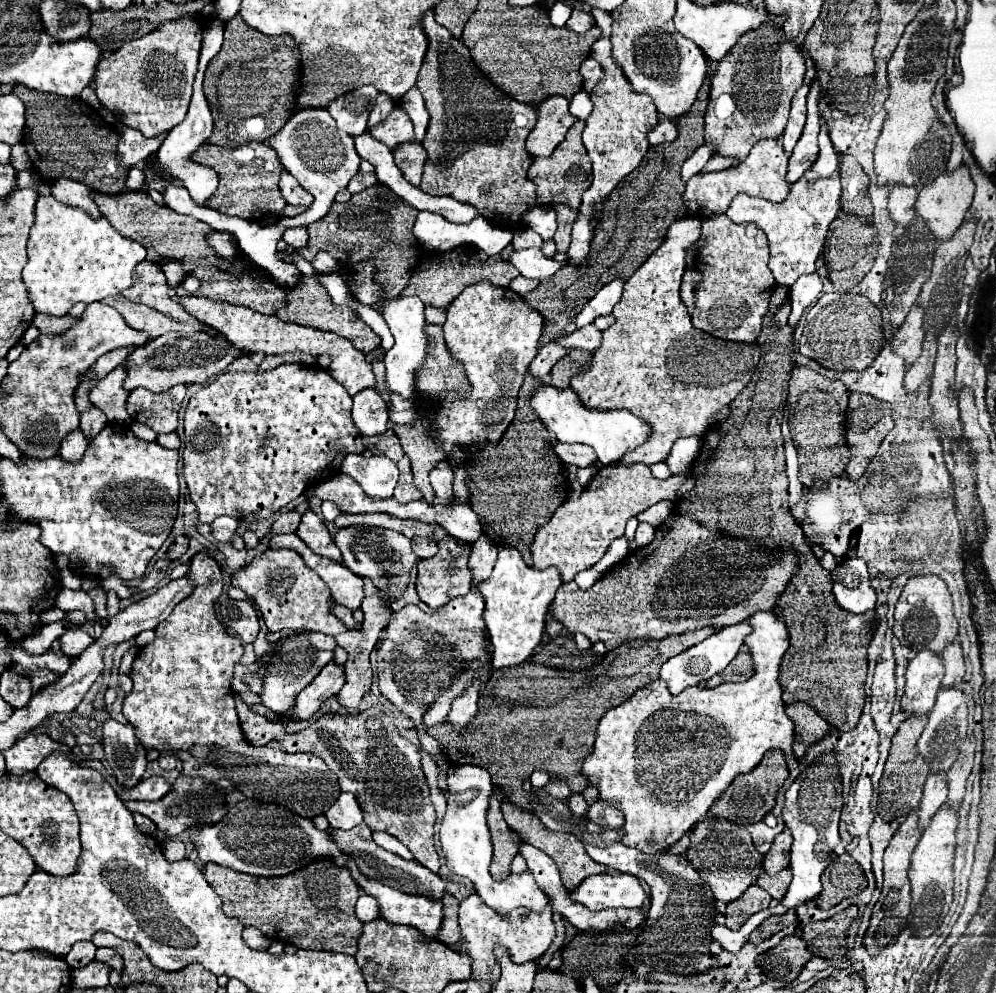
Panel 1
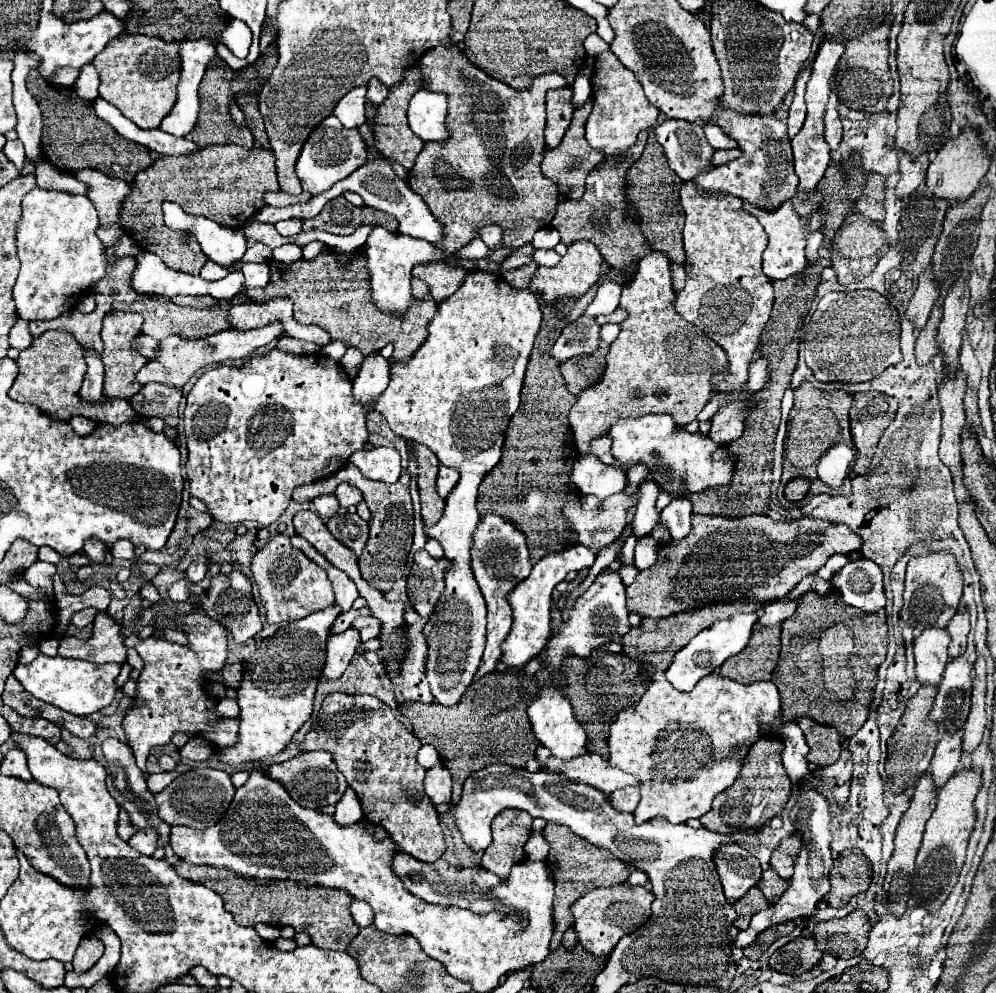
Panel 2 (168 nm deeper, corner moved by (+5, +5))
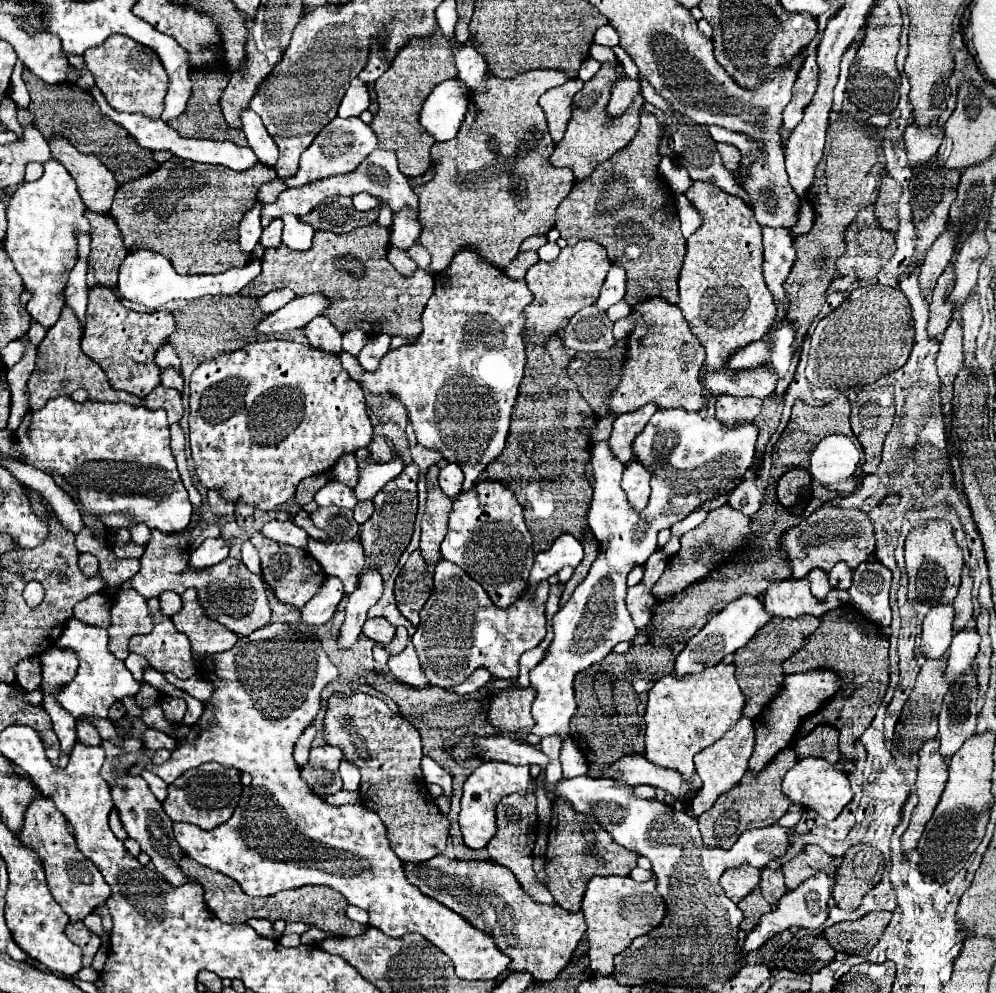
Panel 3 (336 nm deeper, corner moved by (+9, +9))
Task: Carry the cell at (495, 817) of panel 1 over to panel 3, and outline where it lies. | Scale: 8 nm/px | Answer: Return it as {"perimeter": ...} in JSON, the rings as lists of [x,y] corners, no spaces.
{"perimeter":[[[508,795],[504,797],[498,807],[496,807],[496,835],[492,837],[492,841],[488,843],[488,853],[490,859],[498,865],[508,867],[518,883],[522,885],[522,889],[528,893],[528,897],[532,897],[536,903],[544,903],[544,905],[556,905],[554,897],[550,895],[550,891],[544,885],[538,885],[534,881],[534,871],[532,871],[532,849],[534,849],[534,841],[536,841],[536,797],[522,797],[522,795]]]}

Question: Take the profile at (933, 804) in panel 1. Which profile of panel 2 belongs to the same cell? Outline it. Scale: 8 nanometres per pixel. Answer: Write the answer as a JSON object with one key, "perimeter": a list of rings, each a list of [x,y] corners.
{"perimeter":[[[944,731],[936,745],[936,753],[932,757],[930,773],[934,777],[936,787],[942,787],[948,777],[952,777],[960,765],[962,757],[962,731]]]}

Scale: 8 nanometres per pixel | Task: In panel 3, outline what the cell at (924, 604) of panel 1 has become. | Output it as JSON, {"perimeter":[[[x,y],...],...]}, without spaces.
{"perimeter":[[[930,521],[914,527],[906,537],[906,573],[908,573],[908,599],[934,605],[950,605],[960,587],[960,573],[964,567],[962,551],[946,521]]]}

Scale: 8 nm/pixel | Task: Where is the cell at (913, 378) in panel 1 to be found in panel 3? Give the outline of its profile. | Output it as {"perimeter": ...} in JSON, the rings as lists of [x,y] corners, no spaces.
{"perimeter":[[[948,265],[942,273],[942,277],[938,279],[934,293],[932,293],[932,301],[930,301],[930,317],[928,317],[928,335],[936,341],[940,341],[942,333],[946,331],[950,319],[952,319],[952,305],[948,303],[948,295],[954,287],[954,269],[952,265]]]}

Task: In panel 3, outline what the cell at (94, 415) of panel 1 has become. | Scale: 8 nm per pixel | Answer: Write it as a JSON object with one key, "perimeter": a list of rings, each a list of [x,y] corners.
{"perimeter":[[[78,233],[78,261],[70,273],[64,295],[66,295],[66,305],[72,307],[72,311],[76,313],[82,327],[84,327],[86,303],[88,303],[88,285],[86,285],[88,253],[90,253],[90,237],[84,233]]]}

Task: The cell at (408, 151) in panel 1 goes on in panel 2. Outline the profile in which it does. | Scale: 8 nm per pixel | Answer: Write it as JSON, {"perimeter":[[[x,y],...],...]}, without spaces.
{"perimeter":[[[412,65],[404,71],[404,77],[398,85],[394,85],[388,93],[388,97],[380,103],[378,107],[378,115],[376,115],[376,123],[372,129],[372,135],[374,135],[374,143],[376,143],[376,149],[380,155],[384,155],[386,159],[392,159],[396,163],[400,163],[406,171],[412,169],[418,153],[424,149],[424,141],[420,141],[408,127],[408,119],[406,119],[406,111],[408,111],[408,103],[412,99],[412,95],[416,91],[424,89],[424,75],[420,71],[420,65]]]}

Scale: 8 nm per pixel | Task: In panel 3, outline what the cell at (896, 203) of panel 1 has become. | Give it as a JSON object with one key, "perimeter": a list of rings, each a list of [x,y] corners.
{"perimeter":[[[938,123],[930,125],[928,129],[918,129],[916,125],[906,127],[904,143],[906,143],[906,153],[908,153],[910,165],[920,167],[930,157],[934,157],[942,143],[942,137],[944,137],[944,129]]]}

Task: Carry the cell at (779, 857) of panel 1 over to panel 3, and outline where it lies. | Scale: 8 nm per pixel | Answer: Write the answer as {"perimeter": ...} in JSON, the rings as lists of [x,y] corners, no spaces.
{"perimeter":[[[806,845],[796,857],[792,857],[788,863],[782,865],[782,873],[788,889],[798,887],[800,881],[812,877],[816,871],[826,871],[828,875],[834,875],[836,871],[834,859],[816,845]]]}

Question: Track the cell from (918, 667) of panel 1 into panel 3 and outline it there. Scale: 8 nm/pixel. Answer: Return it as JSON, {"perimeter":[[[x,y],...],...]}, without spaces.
{"perimeter":[[[936,605],[922,621],[922,639],[920,639],[920,655],[926,659],[942,659],[952,641],[952,621],[954,609],[952,605]]]}

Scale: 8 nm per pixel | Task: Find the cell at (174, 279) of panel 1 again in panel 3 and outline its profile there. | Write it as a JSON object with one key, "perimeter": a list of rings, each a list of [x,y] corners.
{"perimeter":[[[172,157],[138,181],[120,185],[114,195],[110,215],[122,231],[128,251],[156,251],[184,275],[216,275],[248,263],[248,257],[238,247],[238,223],[256,203],[260,185],[276,177],[274,167],[260,161],[252,169],[234,171],[220,165]]]}

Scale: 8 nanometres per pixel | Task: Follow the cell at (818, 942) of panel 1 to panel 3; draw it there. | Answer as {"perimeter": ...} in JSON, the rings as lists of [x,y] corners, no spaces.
{"perimeter":[[[872,911],[856,921],[842,921],[824,931],[824,939],[834,951],[844,951],[848,955],[868,955],[878,941],[880,933],[886,929],[892,913]]]}

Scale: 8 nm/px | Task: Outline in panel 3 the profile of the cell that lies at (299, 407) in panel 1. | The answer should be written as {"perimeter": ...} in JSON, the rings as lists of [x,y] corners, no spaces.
{"perimeter":[[[256,341],[246,345],[244,349],[232,351],[232,353],[224,353],[218,355],[216,359],[204,361],[200,367],[194,369],[192,377],[190,377],[190,449],[192,449],[192,459],[194,459],[194,473],[196,479],[200,481],[200,485],[204,489],[216,489],[228,503],[246,503],[252,505],[260,511],[276,511],[280,505],[284,505],[286,501],[290,501],[290,497],[296,491],[296,485],[310,475],[318,475],[318,473],[326,473],[330,471],[336,461],[344,455],[344,453],[354,453],[360,447],[366,447],[372,439],[372,423],[368,419],[366,413],[366,403],[364,403],[364,393],[362,387],[352,381],[348,377],[348,373],[342,369],[338,355],[332,353],[324,353],[318,351],[310,345],[304,343],[292,343],[292,341]]]}

